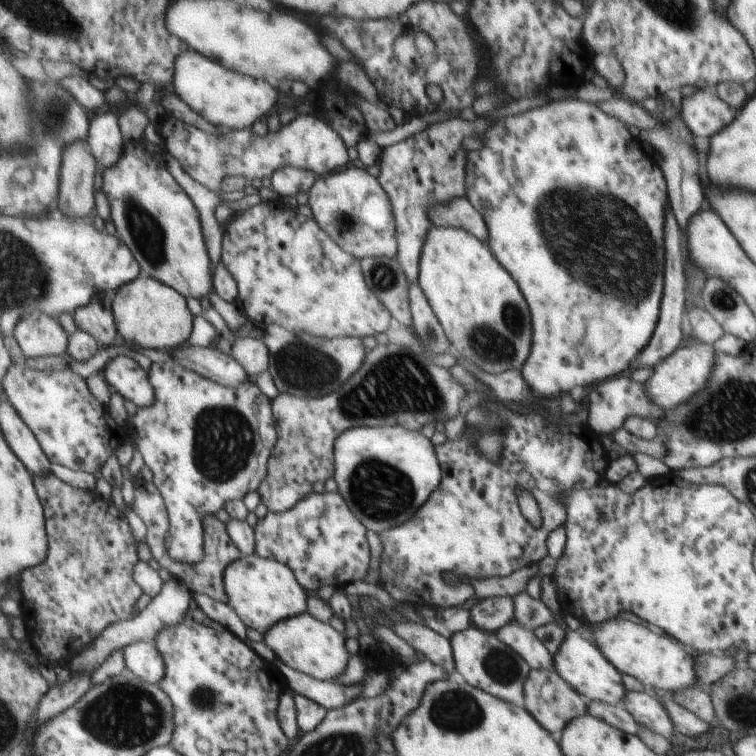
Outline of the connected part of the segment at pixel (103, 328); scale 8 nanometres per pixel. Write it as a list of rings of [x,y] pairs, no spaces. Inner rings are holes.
[[[99,289],[89,304],[73,312],[78,328],[90,332],[101,346],[113,344],[120,334],[114,315],[115,297],[116,291]]]

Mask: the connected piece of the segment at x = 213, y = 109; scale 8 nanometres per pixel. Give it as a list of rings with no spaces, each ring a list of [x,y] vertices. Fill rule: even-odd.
[[[195,50],[183,52],[175,62],[172,80],[175,92],[193,109],[220,129],[240,129],[251,127],[263,114],[269,114],[275,102],[275,90],[254,77],[237,74],[221,62],[202,55]]]

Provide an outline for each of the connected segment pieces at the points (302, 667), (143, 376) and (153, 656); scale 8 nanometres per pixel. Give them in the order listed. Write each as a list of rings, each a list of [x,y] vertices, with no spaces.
[[[299,613],[290,618],[278,620],[262,634],[262,642],[274,652],[275,658],[284,665],[318,681],[331,681],[344,671],[348,659],[344,639],[327,622],[312,614]]]
[[[117,355],[103,370],[107,384],[138,407],[150,407],[156,399],[150,375],[132,356]]]
[[[140,640],[122,649],[127,667],[137,678],[148,683],[159,684],[166,675],[166,660],[149,640]]]

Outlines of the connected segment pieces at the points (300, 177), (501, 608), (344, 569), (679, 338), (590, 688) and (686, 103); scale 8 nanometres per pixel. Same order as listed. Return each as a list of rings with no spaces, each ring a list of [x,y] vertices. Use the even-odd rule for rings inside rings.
[[[295,167],[277,169],[270,176],[270,189],[277,192],[279,198],[295,196],[299,192],[308,192],[317,176],[311,171]]]
[[[487,597],[474,604],[468,612],[470,624],[475,628],[494,633],[505,623],[513,621],[513,600],[509,597]]]
[[[337,491],[309,492],[299,499],[287,512],[269,512],[258,518],[252,527],[253,553],[264,559],[273,559],[293,570],[298,583],[314,596],[319,586],[343,587],[348,582],[361,581],[369,566],[369,545],[365,539],[366,527],[355,517],[354,512]]]
[[[669,204],[663,212],[663,246],[667,248],[667,268],[663,268],[663,308],[659,308],[659,324],[655,324],[653,336],[648,340],[649,344],[643,348],[643,354],[636,360],[635,367],[651,366],[652,368],[664,358],[667,358],[677,347],[683,344],[683,335],[681,334],[681,318],[683,318],[683,304],[685,304],[685,274],[684,260],[685,246],[682,240],[682,230],[677,226],[677,220],[673,218]]]
[[[569,627],[565,628],[565,640],[559,643],[558,651],[553,653],[551,669],[588,702],[600,700],[609,704],[620,704],[625,695],[618,669],[602,655],[597,646],[586,640],[585,635],[580,631],[573,632]]]
[[[697,89],[682,97],[678,116],[695,138],[709,138],[735,118],[735,110],[713,91]]]

